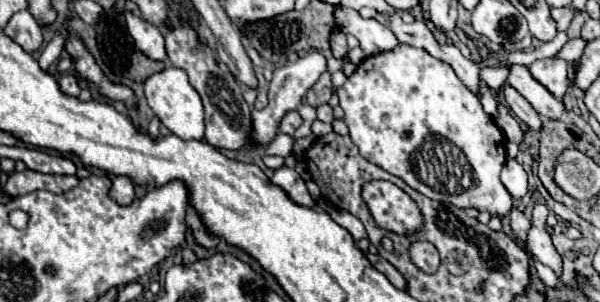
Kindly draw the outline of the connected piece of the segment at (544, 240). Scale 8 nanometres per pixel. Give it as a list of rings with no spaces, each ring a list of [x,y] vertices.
[[[537,202],[533,208],[533,226],[529,230],[529,238],[527,238],[527,250],[529,254],[533,254],[535,258],[539,258],[545,266],[549,266],[555,274],[561,274],[561,256],[557,254],[555,246],[551,244],[551,236],[545,230],[545,220],[547,220],[547,206]]]

